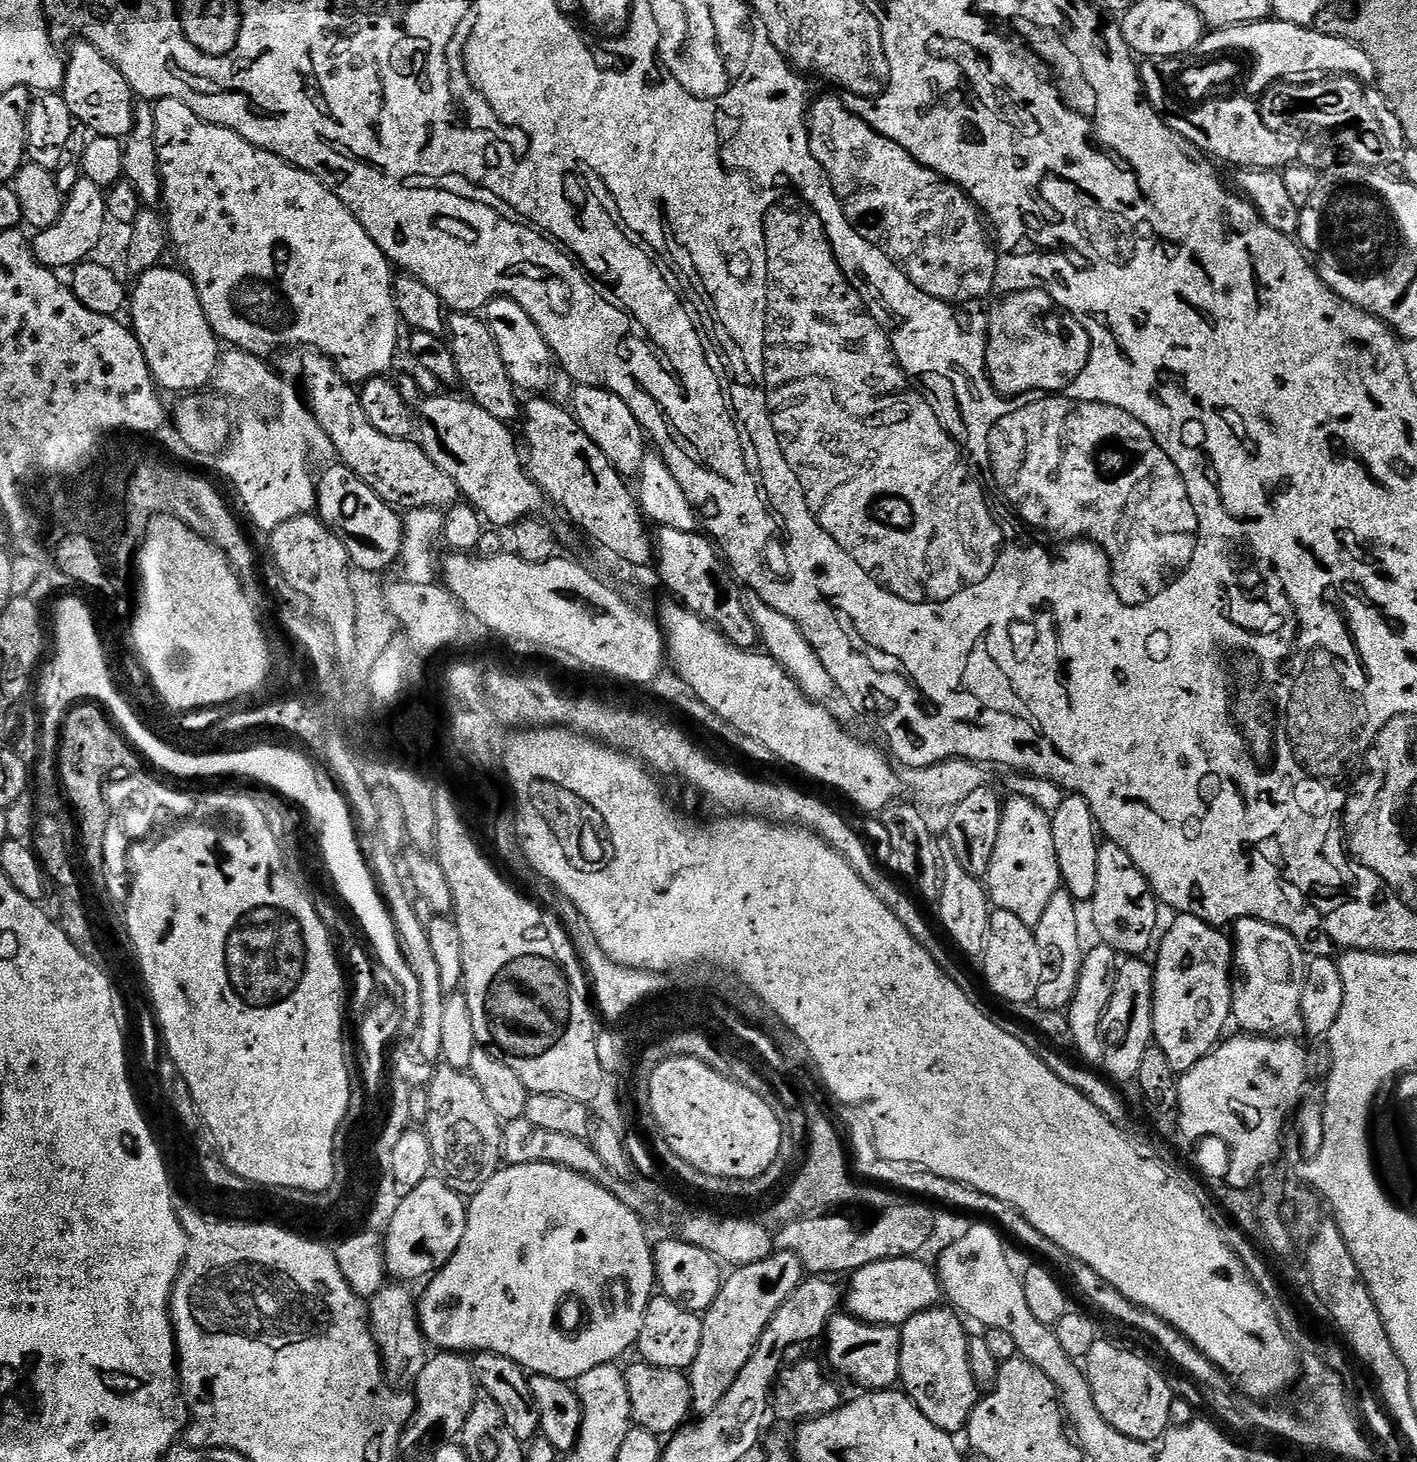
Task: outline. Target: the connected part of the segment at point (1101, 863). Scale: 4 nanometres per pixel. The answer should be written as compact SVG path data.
M1111 842L1101 843L1098 850L1098 886L1092 895L1090 907L1092 924L1100 935L1097 937L1121 957L1140 958L1148 947L1153 947L1158 936L1156 923L1160 920L1162 908L1152 893L1148 879L1142 870L1138 870L1138 866L1134 866L1130 854L1126 854L1122 846Z

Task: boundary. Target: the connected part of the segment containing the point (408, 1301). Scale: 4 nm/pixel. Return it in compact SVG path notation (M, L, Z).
M400 1282L385 1283L384 1287L378 1290L378 1294L371 1296L366 1304L366 1319L372 1339L382 1353L387 1379L396 1386L408 1386L416 1381L430 1355L430 1345L420 1329L417 1301L404 1288L407 1287Z

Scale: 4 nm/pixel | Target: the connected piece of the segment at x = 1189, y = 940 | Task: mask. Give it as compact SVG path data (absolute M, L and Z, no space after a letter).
M1183 914L1177 915L1175 917L1176 921L1173 922L1172 925L1169 926L1168 929L1163 929L1162 935L1159 937L1158 940L1158 947L1155 949L1156 952L1156 960L1154 959L1154 1010L1152 1011L1152 1039L1154 1041L1155 1047L1160 1048L1162 1050L1162 1054L1166 1054L1166 1059L1169 1060L1170 1066L1174 1069L1174 1071L1177 1074L1183 1074L1192 1069L1193 1066L1195 1066L1198 1062L1202 1062L1202 1058L1206 1058L1209 1054L1212 1053L1212 1049L1217 1047L1221 1043L1222 1037L1225 1035L1224 1027L1227 1026L1227 1024L1230 1024L1230 1021L1232 1020L1232 986L1234 983L1234 944L1231 939L1228 940L1226 937L1223 936L1221 929L1219 927L1213 926L1211 924L1207 924L1204 920L1200 920L1197 918L1197 916L1186 916Z

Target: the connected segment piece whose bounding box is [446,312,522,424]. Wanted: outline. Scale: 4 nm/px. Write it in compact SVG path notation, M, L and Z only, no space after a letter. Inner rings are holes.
M452 312L446 318L447 336L450 344L448 351L453 358L457 379L464 384L467 397L490 416L504 423L512 424L515 419L517 421L522 414L522 406L520 401L518 402L519 395L501 360L497 343L494 342L488 325L477 315Z

